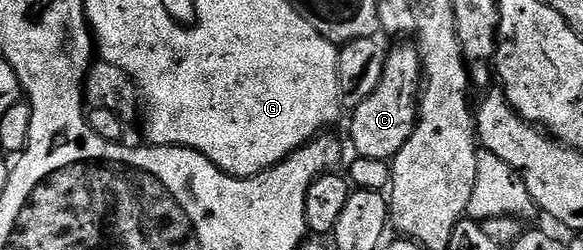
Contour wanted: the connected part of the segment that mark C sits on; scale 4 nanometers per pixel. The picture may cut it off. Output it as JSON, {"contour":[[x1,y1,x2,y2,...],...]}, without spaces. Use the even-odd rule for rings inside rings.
{"contour":[[402,41,399,47,389,48,384,73,380,77,380,85,359,107,353,108,350,119,350,139,354,142,355,152,373,159,393,160,400,149,404,149,404,141,412,137,415,125,418,124,418,101,420,88,424,82,422,58,413,42]]}

